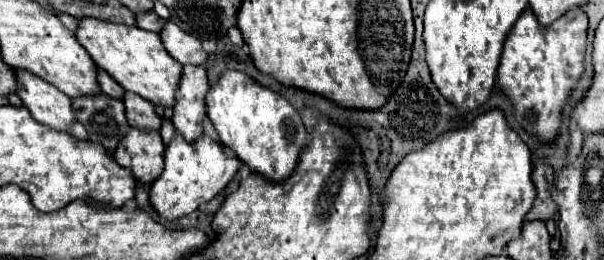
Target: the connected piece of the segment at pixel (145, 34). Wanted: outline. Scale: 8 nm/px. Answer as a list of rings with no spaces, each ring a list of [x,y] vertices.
[[[82,17],[78,21],[78,29],[74,35],[78,43],[86,47],[86,51],[92,55],[92,61],[100,69],[104,69],[116,83],[120,83],[126,91],[132,91],[152,101],[154,105],[174,105],[174,91],[182,75],[182,65],[168,55],[158,33],[122,23],[110,23],[96,17]]]

